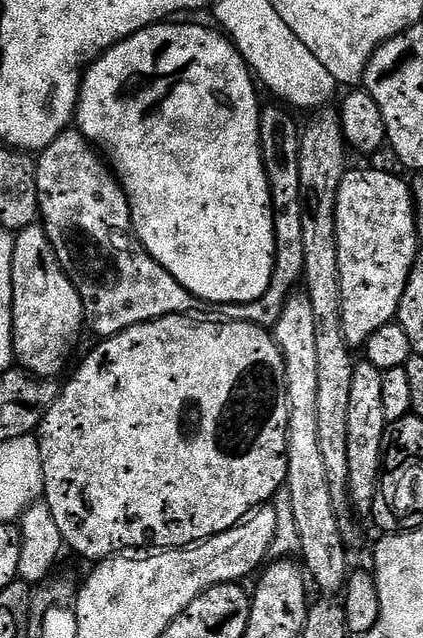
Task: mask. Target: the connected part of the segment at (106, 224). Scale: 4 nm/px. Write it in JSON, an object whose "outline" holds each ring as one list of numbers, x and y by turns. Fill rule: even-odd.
{"outline":[[70,127,64,133,60,133,57,138,50,143,47,148,40,150,37,162,37,204,39,206,39,221,45,230,47,239,57,256,57,262,61,265,61,270,69,276,69,281,75,287,79,299,85,308,85,325,93,328,98,338,113,337,116,333,121,333,125,329,130,329,136,325,142,325,148,321,154,321,167,315,176,313,192,314,199,302,191,291,187,291,180,283,172,277,160,263,151,256,141,245,141,240,137,238,133,231,133,216,129,210,129,200,122,189,120,181,117,180,112,168,99,156,98,150,82,135,76,128]]}

